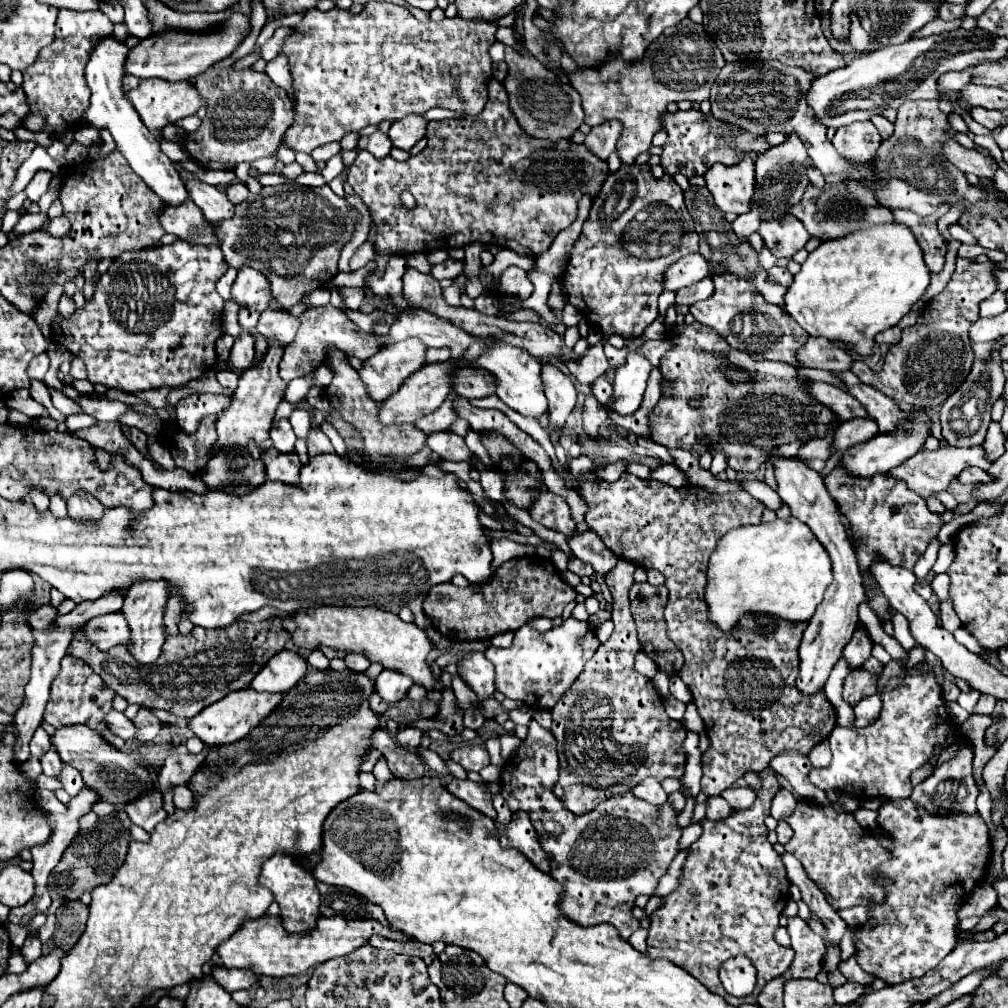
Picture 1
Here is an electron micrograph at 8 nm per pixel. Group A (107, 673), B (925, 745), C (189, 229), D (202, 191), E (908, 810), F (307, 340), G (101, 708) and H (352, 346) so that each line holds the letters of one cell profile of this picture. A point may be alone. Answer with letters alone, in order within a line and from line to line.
A
B
C
D
E
F H
G

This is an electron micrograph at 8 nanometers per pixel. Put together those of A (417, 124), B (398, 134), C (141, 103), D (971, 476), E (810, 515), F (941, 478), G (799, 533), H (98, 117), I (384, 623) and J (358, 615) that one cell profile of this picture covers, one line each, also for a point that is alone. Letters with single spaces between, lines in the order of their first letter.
A B
C
D
E
F
G
H
I J

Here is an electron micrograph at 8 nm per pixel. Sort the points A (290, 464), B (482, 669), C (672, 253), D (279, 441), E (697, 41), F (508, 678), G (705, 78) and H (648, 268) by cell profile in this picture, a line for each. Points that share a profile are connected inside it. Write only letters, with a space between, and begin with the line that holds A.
A
B
C H
D
E G
F

